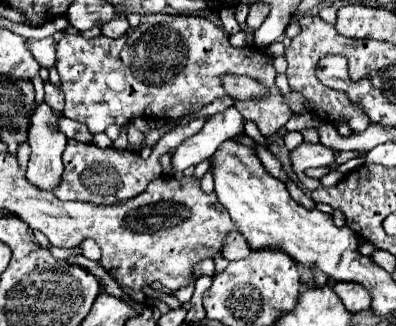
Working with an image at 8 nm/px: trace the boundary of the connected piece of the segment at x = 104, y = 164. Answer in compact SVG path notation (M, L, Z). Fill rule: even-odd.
M198 116L194 120L190 120L184 126L176 126L174 130L170 130L160 142L158 146L152 150L152 154L144 160L138 152L128 152L128 150L100 150L94 144L80 144L74 140L68 140L66 150L64 150L64 176L60 178L62 184L60 188L54 190L56 198L60 200L82 200L82 202L92 202L92 204L116 204L120 200L128 200L138 196L140 192L146 190L146 186L156 180L162 174L162 166L160 166L160 156L174 150L180 142L184 142L186 138L194 136L196 132L200 132L200 128L204 126L206 116Z

